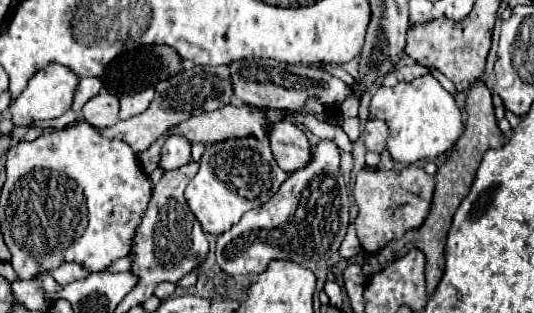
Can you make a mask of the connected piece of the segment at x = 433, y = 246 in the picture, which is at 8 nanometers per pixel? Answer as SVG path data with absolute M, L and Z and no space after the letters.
M477 83L477 85L473 85L469 89L465 111L469 115L467 117L467 123L465 123L465 131L459 137L459 141L455 143L455 147L453 147L451 155L447 157L447 161L435 173L437 187L435 187L431 211L429 211L425 223L419 229L405 233L403 239L393 241L387 247L383 247L381 251L369 255L369 259L363 263L363 273L365 273L367 279L371 275L379 273L381 269L385 269L389 265L389 261L391 261L391 253L397 255L395 251L401 251L401 245L413 245L413 247L421 249L425 253L425 257L427 257L427 293L433 295L435 287L439 285L441 275L443 275L443 267L445 267L445 239L447 239L447 231L451 227L453 213L457 211L457 207L463 201L463 197L469 193L469 187L471 187L473 177L475 177L475 171L477 171L477 167L479 167L485 151L487 149L493 149L493 147L501 147L505 143L503 141L503 133L501 133L501 129L497 125L497 119L495 119L495 113L493 113L491 93L489 93L489 89L487 89L485 83Z

